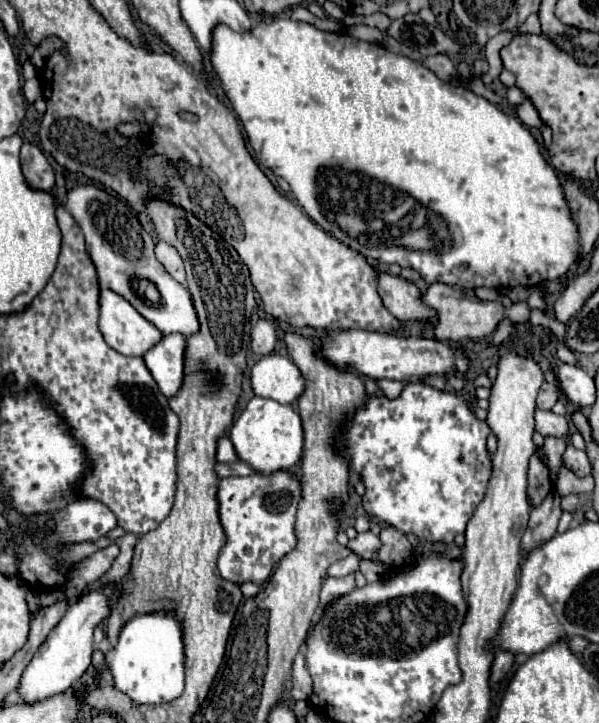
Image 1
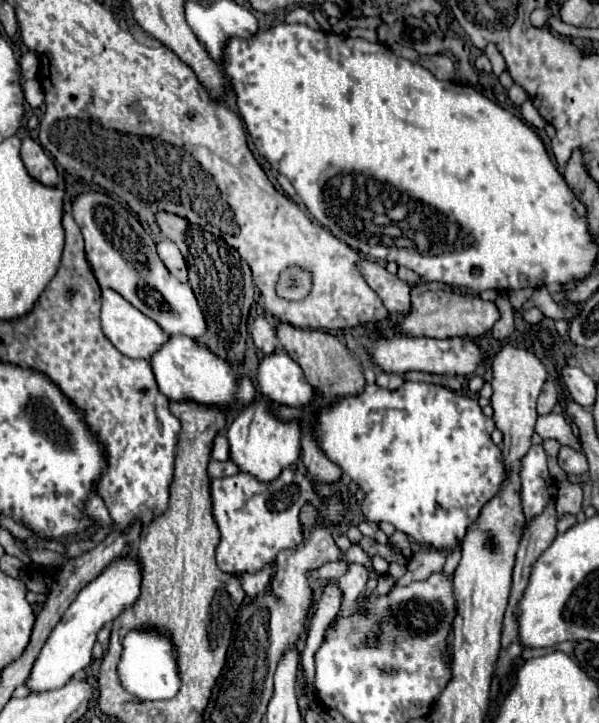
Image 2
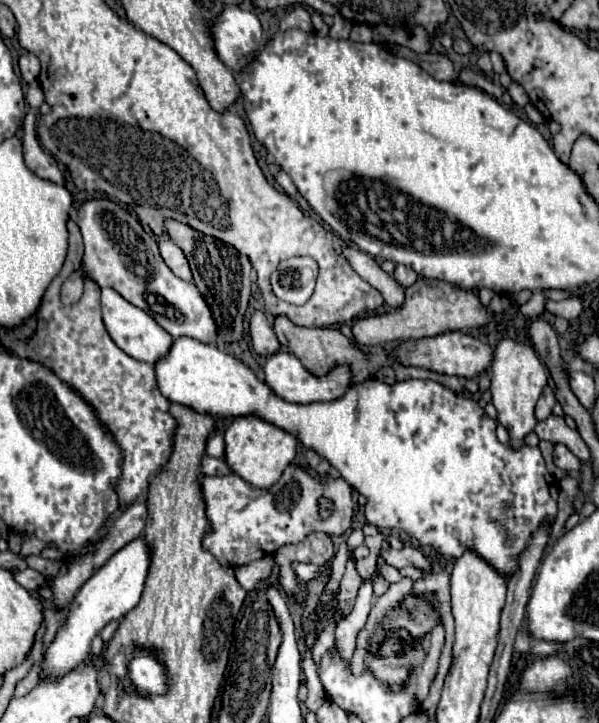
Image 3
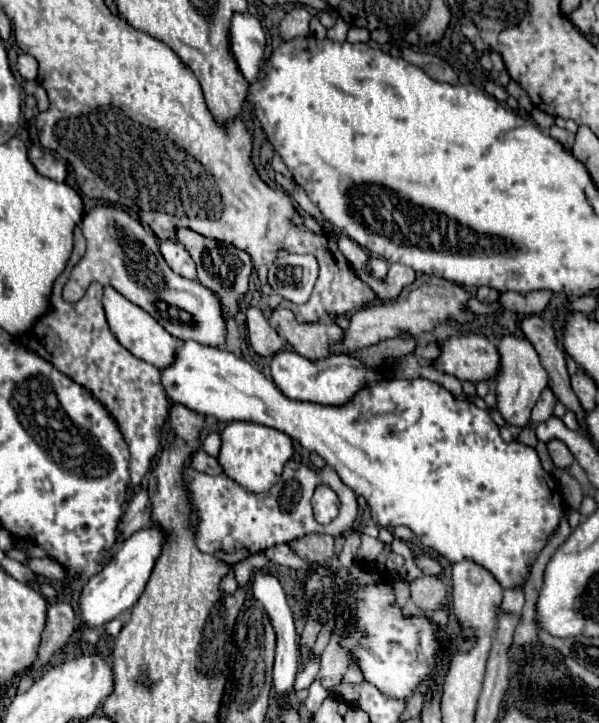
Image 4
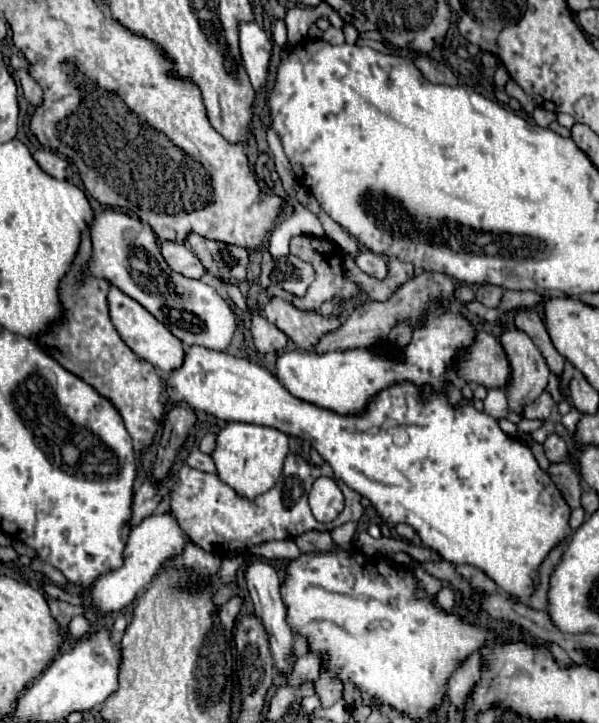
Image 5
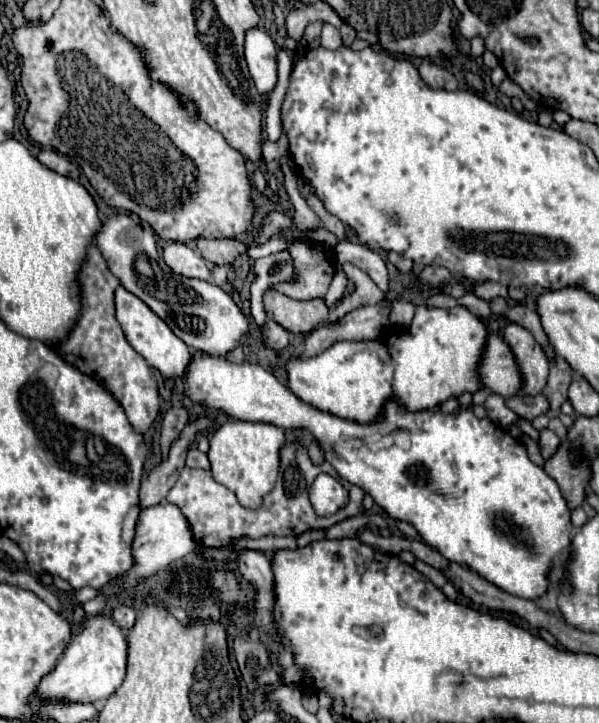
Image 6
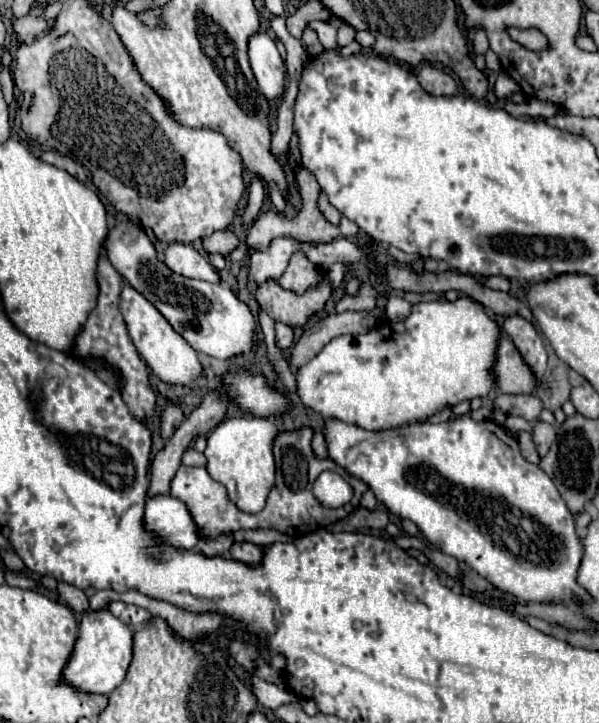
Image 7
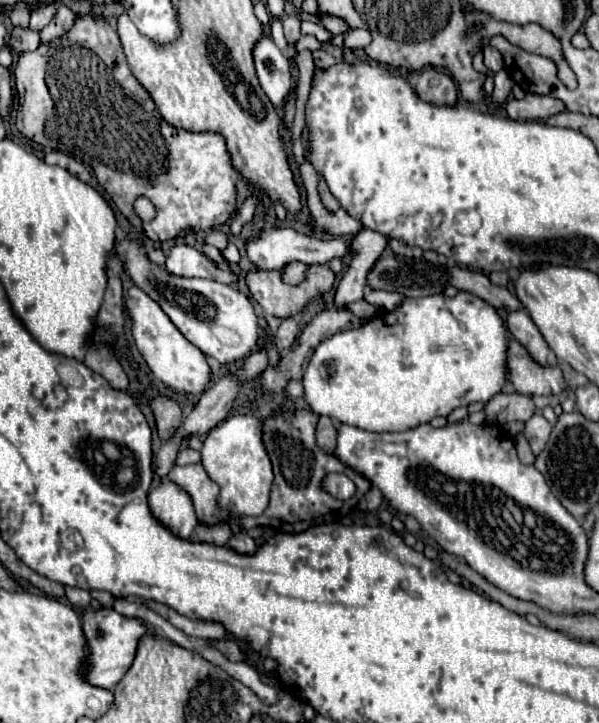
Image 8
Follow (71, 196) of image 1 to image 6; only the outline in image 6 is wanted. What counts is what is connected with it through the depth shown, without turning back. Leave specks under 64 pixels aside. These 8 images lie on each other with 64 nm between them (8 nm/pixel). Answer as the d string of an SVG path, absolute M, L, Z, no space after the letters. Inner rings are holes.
M116 214L108 218L96 236L96 244L102 250L108 268L122 282L122 286L146 302L172 328L172 332L196 352L226 356L248 336L250 320L236 306L232 296L216 284L184 278L172 272L158 256L154 236L148 234L140 222L132 220L128 214Z

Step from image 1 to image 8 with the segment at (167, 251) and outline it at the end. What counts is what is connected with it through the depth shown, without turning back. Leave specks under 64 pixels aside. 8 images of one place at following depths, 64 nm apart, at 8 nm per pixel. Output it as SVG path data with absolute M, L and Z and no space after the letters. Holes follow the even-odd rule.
M178 244L172 248L172 252L166 258L166 270L174 276L184 278L210 278L224 284L236 284L238 276L230 268L220 268L216 262L212 262L208 256L198 252L194 246Z

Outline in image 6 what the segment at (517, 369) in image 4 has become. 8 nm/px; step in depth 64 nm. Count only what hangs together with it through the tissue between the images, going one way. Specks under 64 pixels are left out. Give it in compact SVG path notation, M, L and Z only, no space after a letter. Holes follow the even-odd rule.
M510 322L504 328L504 340L508 342L508 346L512 348L518 368L522 372L524 378L524 394L538 394L548 378L548 356L544 352L544 348L536 342L536 338L532 336L530 330L526 330L524 326Z

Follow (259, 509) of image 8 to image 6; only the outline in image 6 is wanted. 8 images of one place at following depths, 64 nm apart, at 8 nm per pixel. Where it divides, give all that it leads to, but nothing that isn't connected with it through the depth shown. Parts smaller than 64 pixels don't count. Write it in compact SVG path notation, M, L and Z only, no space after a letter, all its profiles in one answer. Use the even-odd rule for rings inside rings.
M228 420L210 438L208 460L214 480L232 490L244 508L260 508L262 498L274 488L278 476L280 444L284 444L284 430L274 424ZM240 550L238 560L236 560L236 568L238 568L240 576L246 582L254 584L254 588L256 588L256 618L258 618L258 624L264 626L276 638L276 626L274 626L274 618L272 618L274 596L272 596L270 560L266 558L266 554L262 554L258 550Z

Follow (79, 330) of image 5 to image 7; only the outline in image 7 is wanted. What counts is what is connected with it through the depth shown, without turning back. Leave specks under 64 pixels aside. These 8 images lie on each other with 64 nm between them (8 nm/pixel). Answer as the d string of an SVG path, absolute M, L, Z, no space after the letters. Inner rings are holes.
M106 250L100 252L100 262L98 262L98 284L100 284L100 294L98 294L98 306L90 312L88 316L88 322L84 324L82 332L78 334L76 338L76 346L72 350L72 354L78 358L78 360L84 360L88 356L92 358L102 358L106 364L110 364L112 368L116 368L122 376L122 396L124 396L124 402L128 404L130 412L144 420L146 416L150 416L154 412L154 404L156 404L156 398L154 398L154 392L152 388L148 386L148 370L146 370L146 364L140 360L130 336L128 336L128 330L126 330L126 322L120 314L120 292L122 292L122 276L114 270L114 266L110 264L110 260L106 258Z

